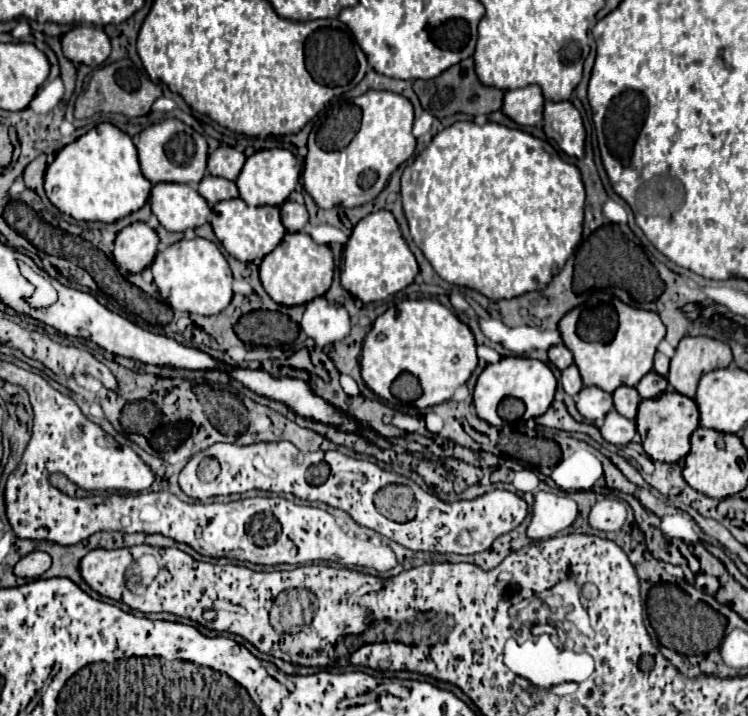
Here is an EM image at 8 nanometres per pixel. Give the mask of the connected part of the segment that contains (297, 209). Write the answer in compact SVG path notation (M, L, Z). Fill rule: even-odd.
M284 202L284 206L280 206L280 214L288 232L300 232L308 224L308 210L298 202Z

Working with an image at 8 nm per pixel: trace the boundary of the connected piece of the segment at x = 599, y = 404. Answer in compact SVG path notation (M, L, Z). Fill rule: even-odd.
M596 386L580 390L580 394L576 396L576 408L588 422L604 420L604 416L612 410L612 406L614 406L612 396L604 394L604 390Z

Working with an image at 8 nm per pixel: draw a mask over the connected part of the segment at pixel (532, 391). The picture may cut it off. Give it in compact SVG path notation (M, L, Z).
M508 356L502 358L496 364L488 364L484 368L484 372L480 374L476 388L474 388L474 406L476 412L482 420L486 420L488 424L502 428L504 421L498 416L498 404L502 398L520 398L526 404L526 414L524 420L542 416L552 400L554 400L554 392L556 392L556 378L552 374L552 370L540 362L540 360L532 360L532 358L520 358L520 356Z

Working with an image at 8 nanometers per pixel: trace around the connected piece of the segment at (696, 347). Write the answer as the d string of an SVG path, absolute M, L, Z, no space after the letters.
M688 336L676 348L676 354L670 362L668 382L676 392L694 398L700 376L718 368L726 368L730 362L732 352L722 340L708 336Z

